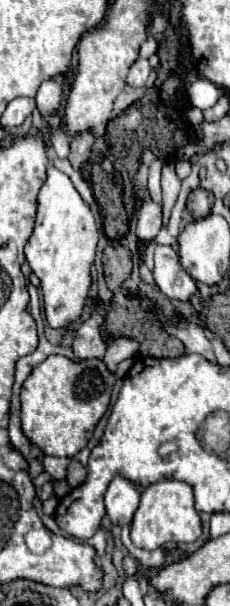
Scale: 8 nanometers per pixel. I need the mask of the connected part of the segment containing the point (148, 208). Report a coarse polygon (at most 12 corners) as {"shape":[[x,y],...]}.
{"shape":[[161,205],[139,209],[137,237],[149,243],[161,231]]}

